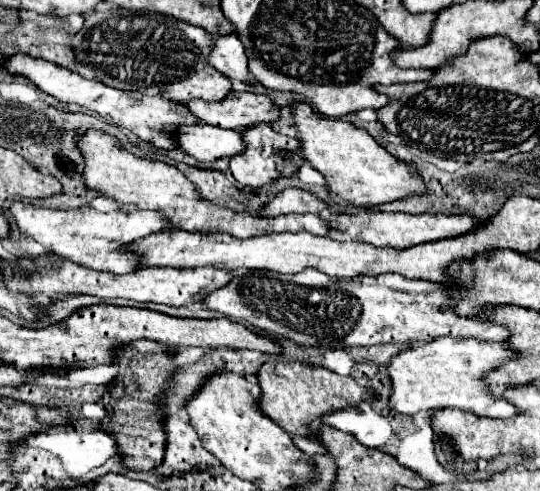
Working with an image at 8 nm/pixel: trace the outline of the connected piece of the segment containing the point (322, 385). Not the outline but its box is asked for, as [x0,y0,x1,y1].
[258,361,368,435]

